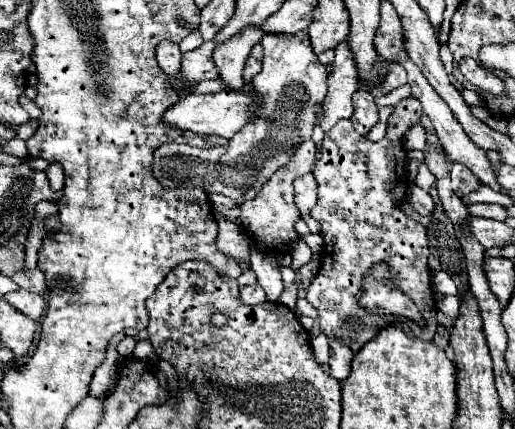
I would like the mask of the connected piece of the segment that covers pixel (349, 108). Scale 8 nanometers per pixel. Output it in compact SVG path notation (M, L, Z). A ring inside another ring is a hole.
M340 42L336 46L336 58L328 74L324 120L320 122L324 132L328 132L340 118L350 118L354 114L354 104L352 104L354 90L358 90L358 68L348 42Z

